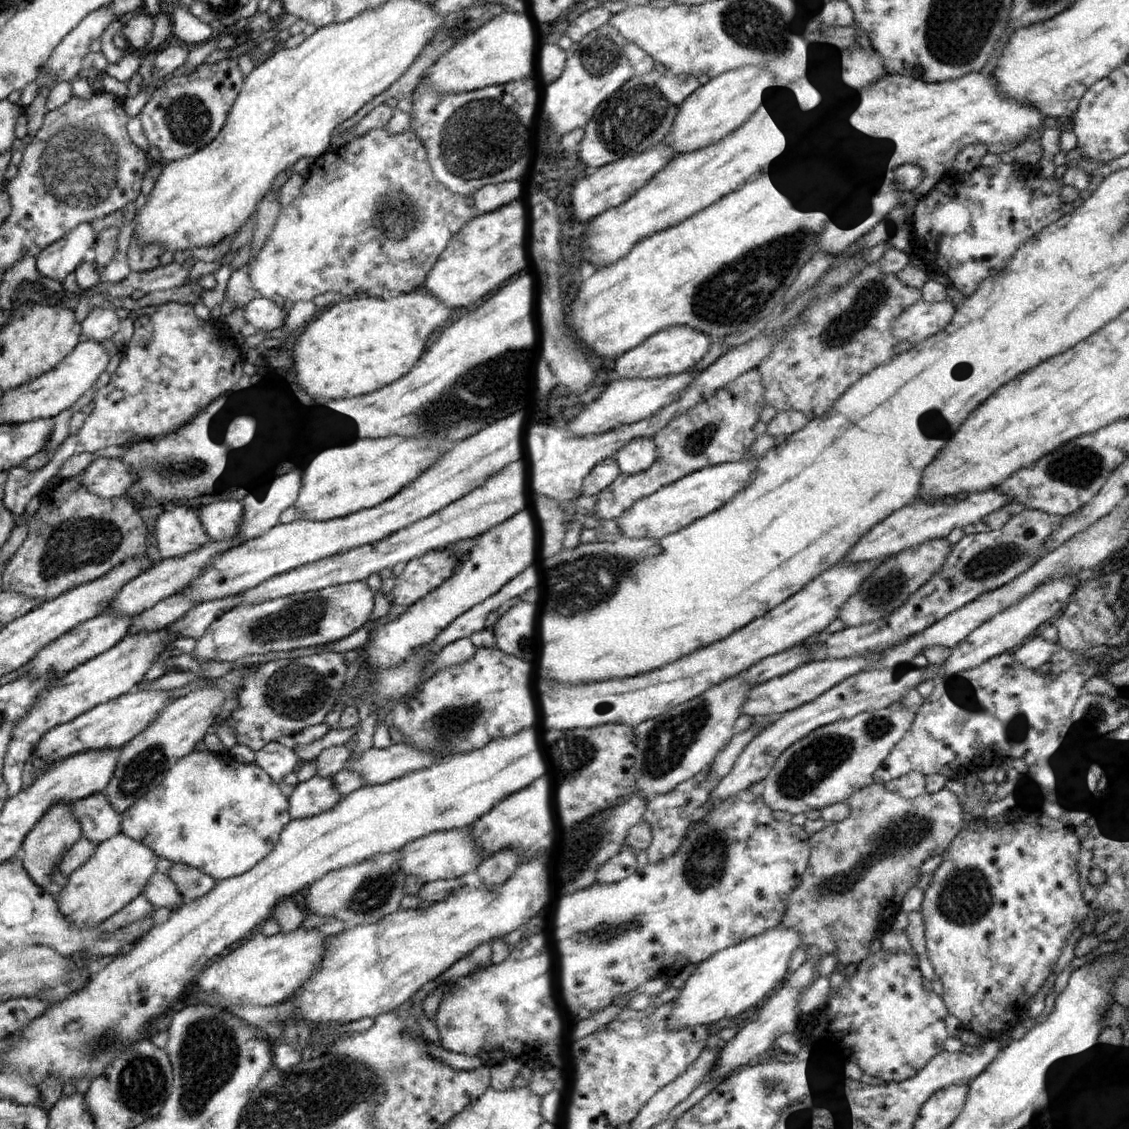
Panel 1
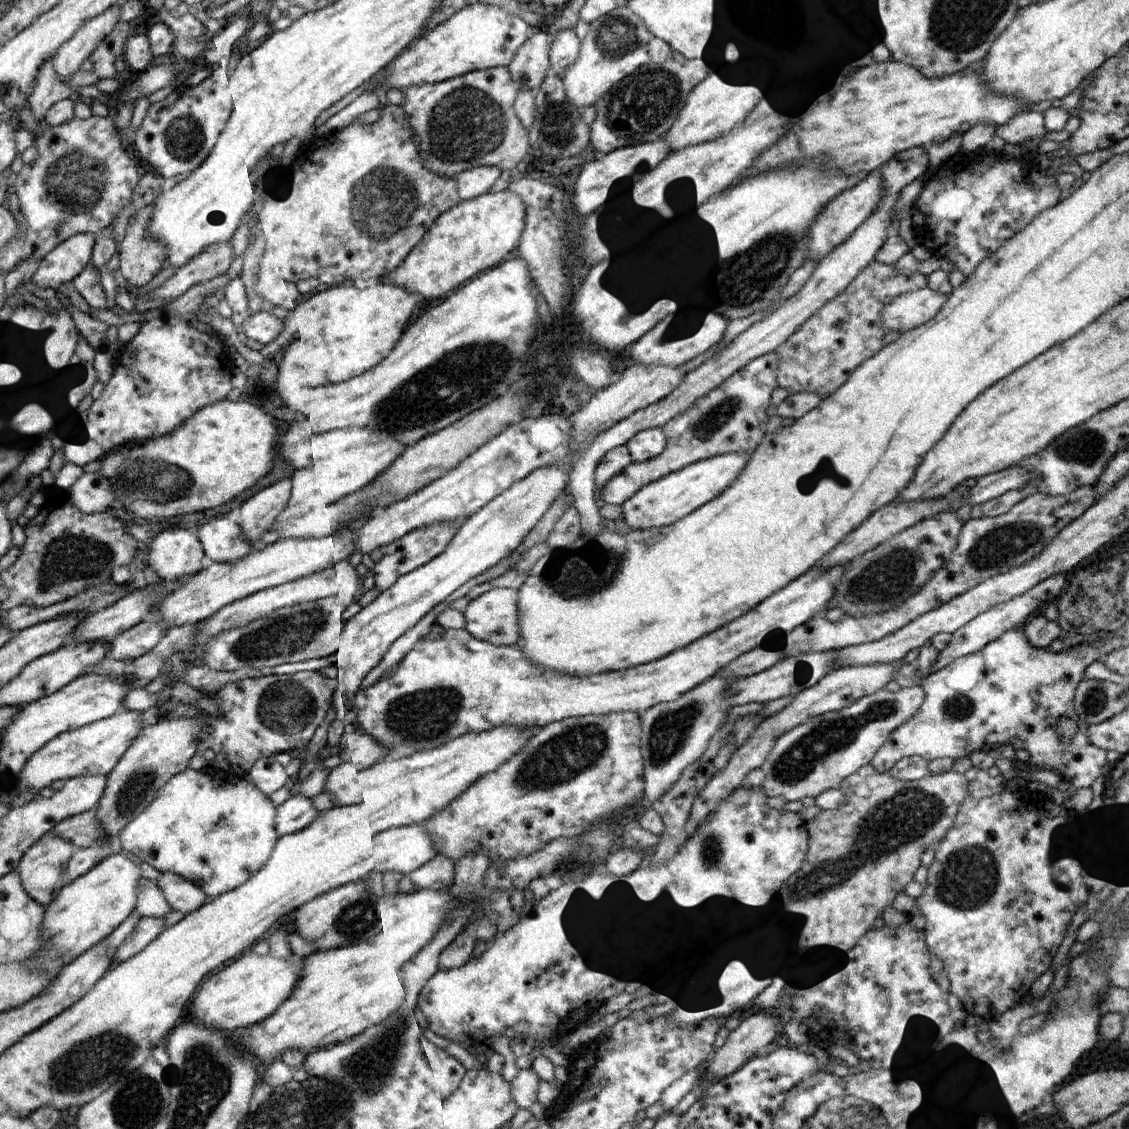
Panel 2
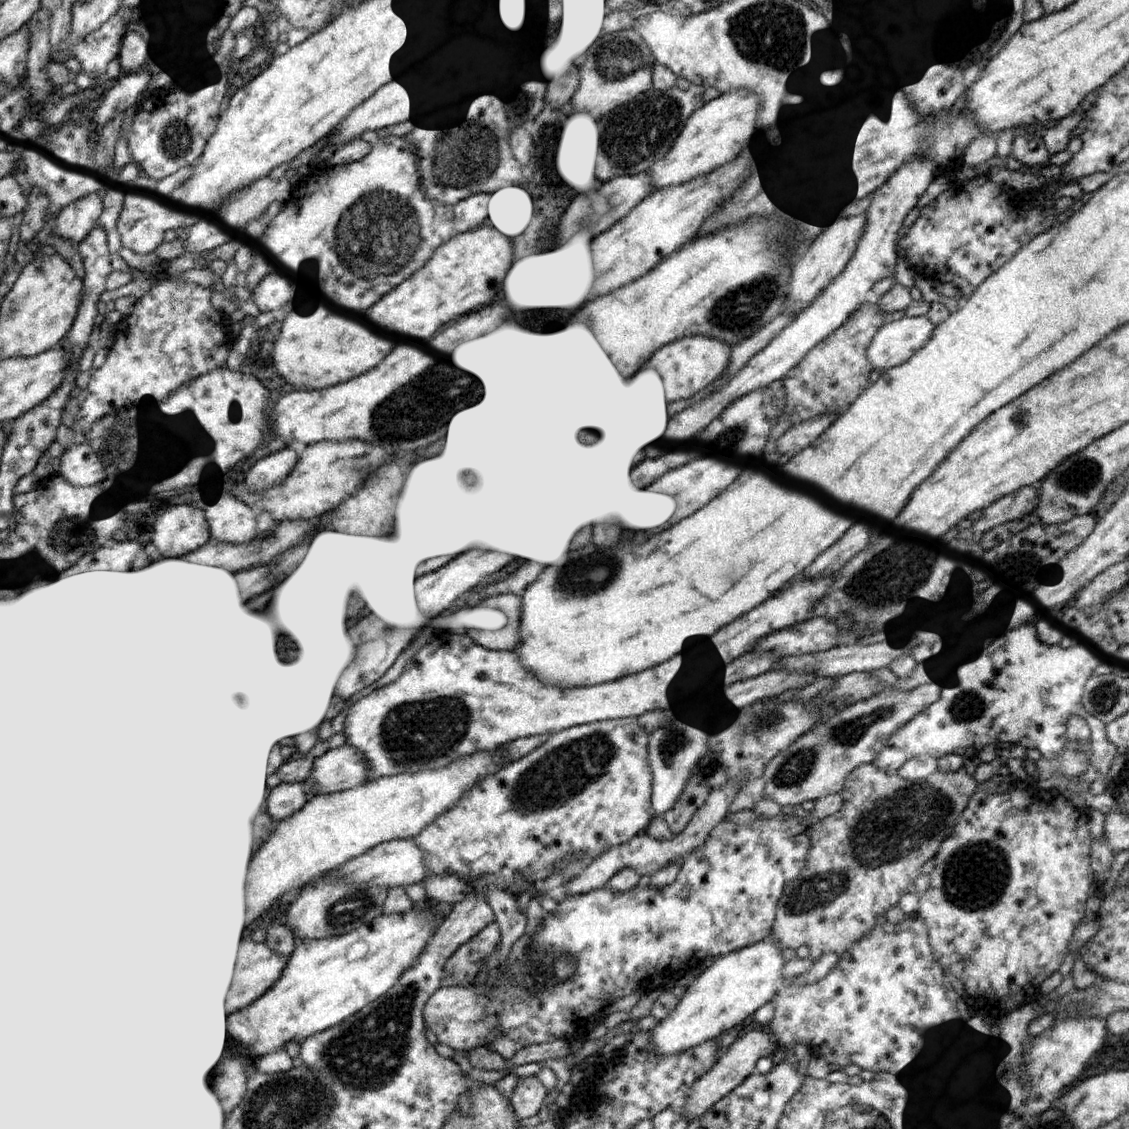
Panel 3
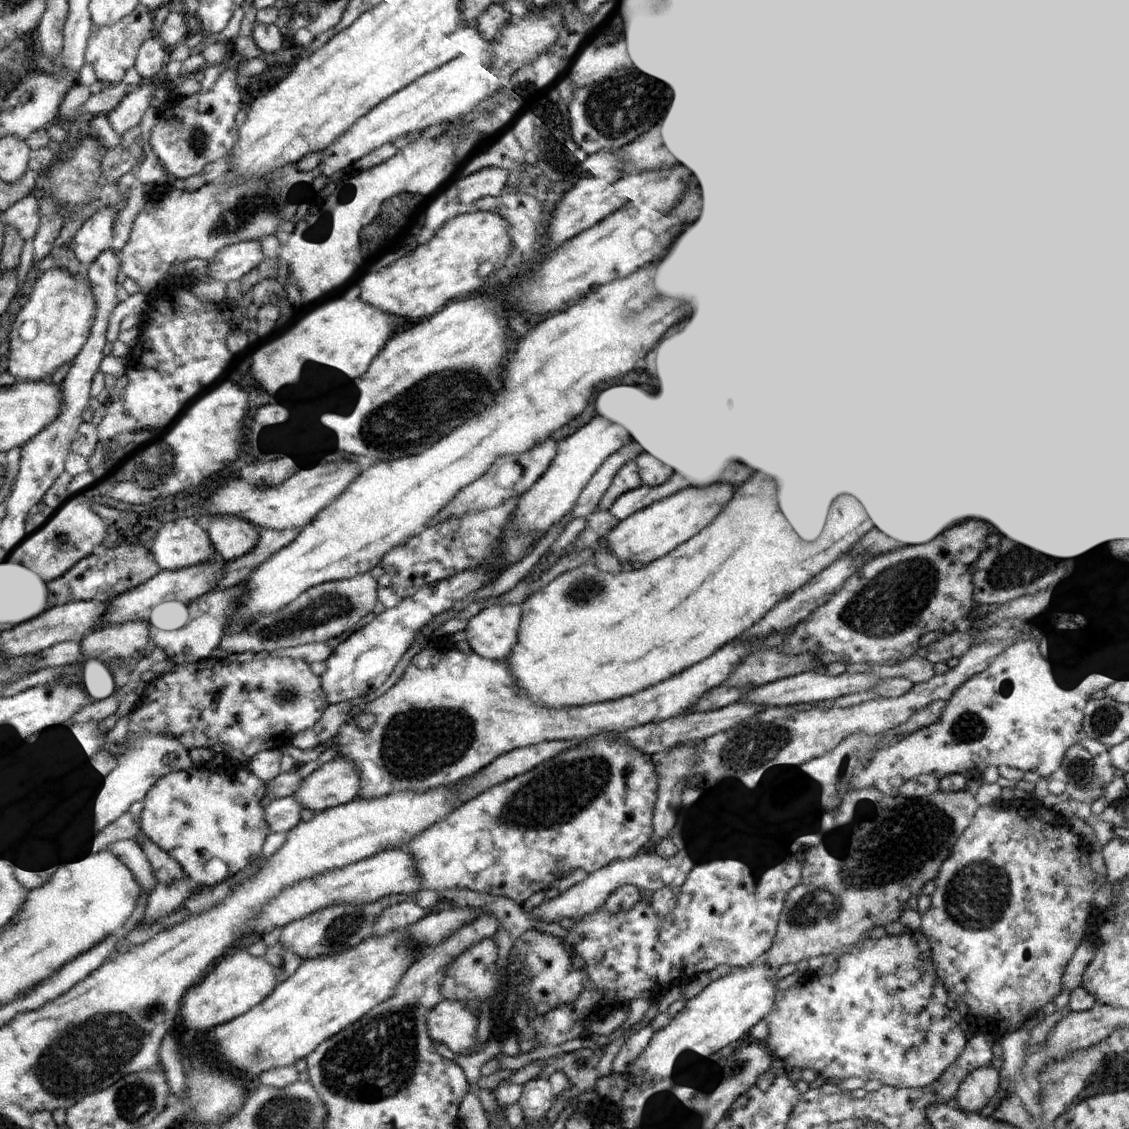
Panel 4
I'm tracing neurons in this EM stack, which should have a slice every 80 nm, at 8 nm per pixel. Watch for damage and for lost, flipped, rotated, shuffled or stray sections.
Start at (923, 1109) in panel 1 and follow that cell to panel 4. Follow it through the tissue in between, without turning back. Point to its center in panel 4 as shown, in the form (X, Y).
(982, 1084)

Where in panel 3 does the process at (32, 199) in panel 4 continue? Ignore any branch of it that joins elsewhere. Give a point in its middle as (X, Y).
(7, 199)

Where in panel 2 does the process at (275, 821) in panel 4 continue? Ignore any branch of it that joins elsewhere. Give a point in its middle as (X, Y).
(297, 813)

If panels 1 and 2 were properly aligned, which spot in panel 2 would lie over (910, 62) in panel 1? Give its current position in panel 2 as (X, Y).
(914, 47)

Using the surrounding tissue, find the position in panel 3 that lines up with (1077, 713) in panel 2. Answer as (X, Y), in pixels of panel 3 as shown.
(1088, 711)

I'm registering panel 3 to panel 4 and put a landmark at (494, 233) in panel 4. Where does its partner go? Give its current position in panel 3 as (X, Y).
(489, 255)

